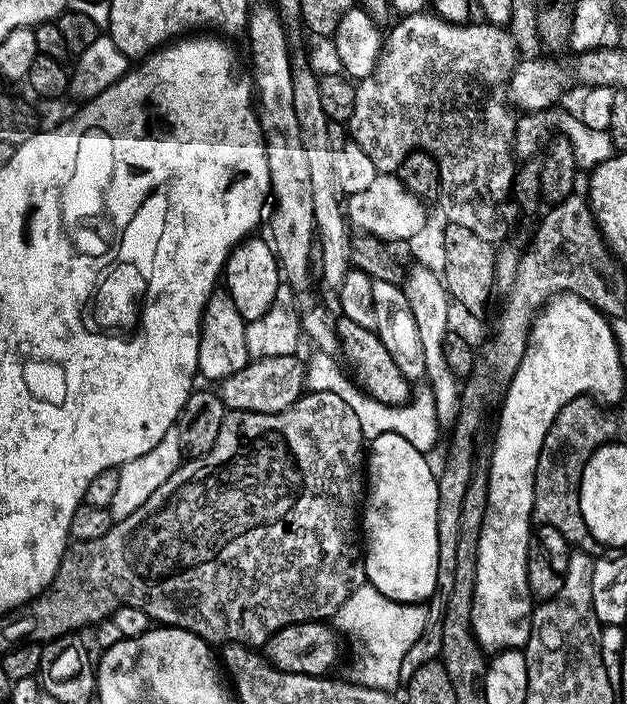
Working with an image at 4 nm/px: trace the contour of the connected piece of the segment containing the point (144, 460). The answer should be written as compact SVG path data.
M192 391L182 406L180 417L177 418L174 427L166 430L162 442L158 442L154 450L146 450L142 458L134 458L120 465L118 490L114 494L114 502L110 509L113 521L134 514L134 510L138 510L138 506L142 506L142 502L146 502L146 498L150 498L150 494L154 494L154 490L158 490L158 486L162 486L162 482L166 482L166 478L170 478L170 474L174 474L174 470L180 468L182 463L180 448L185 452L183 455L188 458L195 458L209 452L218 438L218 430L222 430L225 415L226 409L219 391Z

